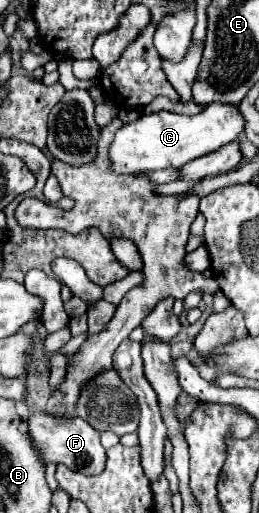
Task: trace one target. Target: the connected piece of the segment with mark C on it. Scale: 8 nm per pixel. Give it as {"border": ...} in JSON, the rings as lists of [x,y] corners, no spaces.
{"border":[[[211,103],[197,115],[179,115],[171,111],[155,111],[139,117],[137,121],[125,123],[109,145],[109,161],[115,173],[135,175],[151,169],[177,169],[191,159],[203,157],[231,141],[243,131],[243,115],[235,105]]]}

